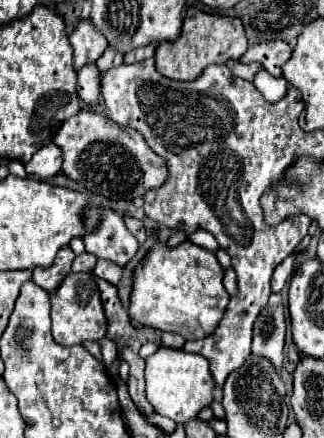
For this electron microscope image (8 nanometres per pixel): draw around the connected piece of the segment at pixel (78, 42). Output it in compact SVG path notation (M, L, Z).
M81 21L75 31L69 37L71 45L73 45L73 67L75 71L81 69L83 65L87 65L89 61L97 61L101 57L101 53L105 51L105 37L101 33L97 33L97 29L93 29L93 25L89 21Z

